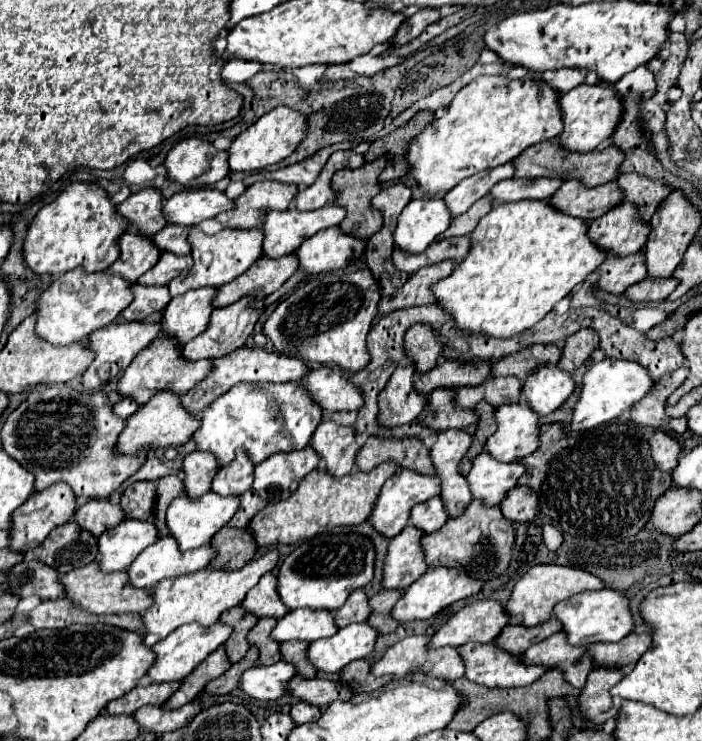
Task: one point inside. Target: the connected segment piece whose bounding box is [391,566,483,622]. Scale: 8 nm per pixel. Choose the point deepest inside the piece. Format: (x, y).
(440, 587)

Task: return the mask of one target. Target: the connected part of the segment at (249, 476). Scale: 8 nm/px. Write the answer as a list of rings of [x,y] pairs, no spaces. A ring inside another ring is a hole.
[[[237,450],[237,456],[227,466],[221,466],[219,474],[213,480],[213,488],[217,494],[241,496],[253,486],[253,470],[255,464],[247,456],[247,452]]]

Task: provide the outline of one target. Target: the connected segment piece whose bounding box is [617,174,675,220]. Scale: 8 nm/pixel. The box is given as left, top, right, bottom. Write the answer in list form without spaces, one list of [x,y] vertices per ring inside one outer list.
[[[621,174],[617,178],[617,184],[625,190],[625,200],[637,202],[639,212],[647,220],[651,220],[659,204],[675,190],[673,186],[661,180],[651,180],[641,174]]]

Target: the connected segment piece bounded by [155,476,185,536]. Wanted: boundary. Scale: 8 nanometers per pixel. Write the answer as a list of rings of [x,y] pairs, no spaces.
[[[165,476],[159,480],[159,488],[157,488],[157,506],[155,506],[155,526],[159,530],[159,536],[167,536],[169,528],[165,524],[165,512],[171,504],[173,498],[181,496],[185,492],[185,486],[181,488],[181,480],[179,476]]]

